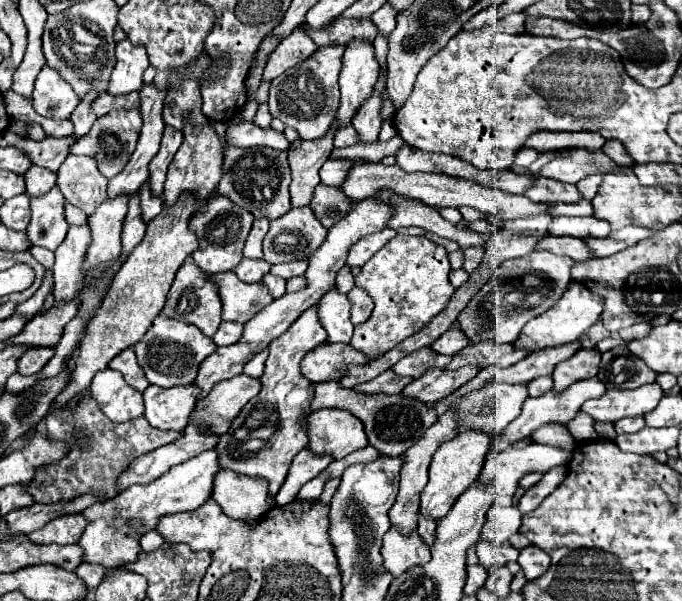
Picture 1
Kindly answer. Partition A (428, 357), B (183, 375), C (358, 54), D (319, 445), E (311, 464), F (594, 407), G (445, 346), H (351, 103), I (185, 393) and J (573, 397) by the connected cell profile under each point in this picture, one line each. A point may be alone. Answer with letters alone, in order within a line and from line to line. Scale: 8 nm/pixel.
A
B
C H
D
E
F
G
I
J

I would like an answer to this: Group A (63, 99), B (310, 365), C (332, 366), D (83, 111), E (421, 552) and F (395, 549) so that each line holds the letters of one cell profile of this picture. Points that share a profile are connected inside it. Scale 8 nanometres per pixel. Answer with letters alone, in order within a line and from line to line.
A
B C
D
E F

